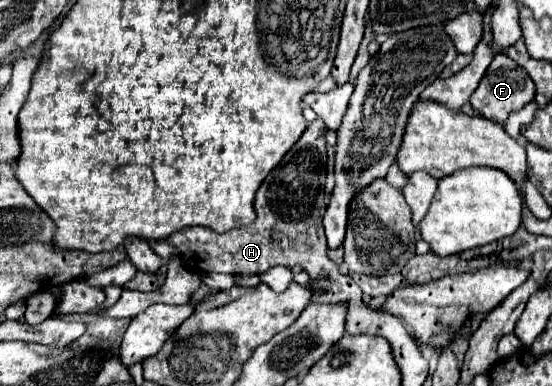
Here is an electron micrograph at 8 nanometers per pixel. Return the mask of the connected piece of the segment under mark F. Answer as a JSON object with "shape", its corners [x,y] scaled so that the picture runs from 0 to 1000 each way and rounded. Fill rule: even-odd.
{"shape":[[[902,140],[902,145],[895,145],[891,166],[884,171],[880,197],[870,207],[870,223],[859,233],[851,264],[870,301],[880,301],[884,311],[895,311],[895,316],[913,316],[924,290],[942,285],[946,275],[964,264],[967,244],[971,244],[971,228],[957,197],[957,187],[949,176],[942,176],[917,140]]]}

